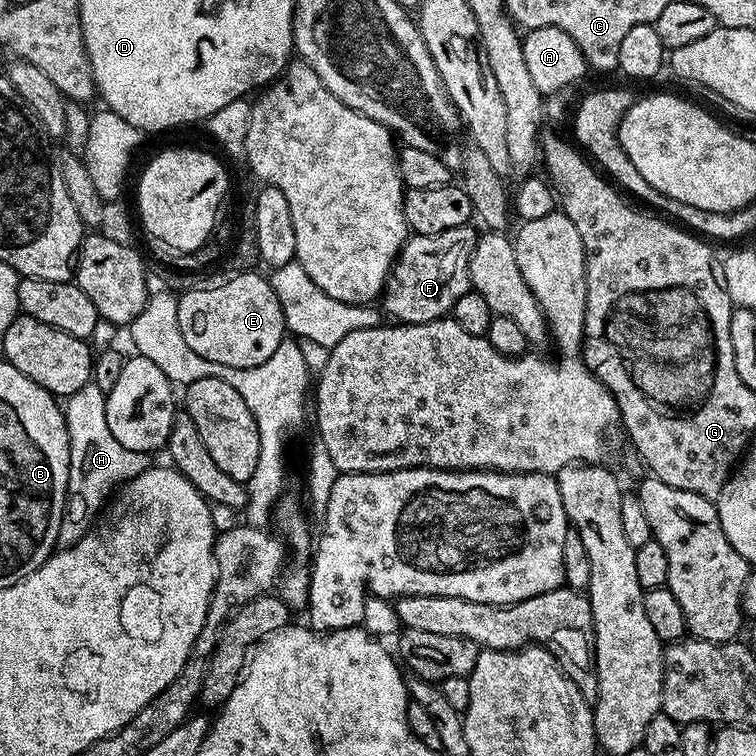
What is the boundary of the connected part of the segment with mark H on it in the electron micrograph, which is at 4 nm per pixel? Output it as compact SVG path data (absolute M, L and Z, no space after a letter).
M89 382L82 386L82 390L67 397L62 404L70 442L70 470L62 522L58 526L57 549L77 544L92 527L97 519L96 511L105 507L114 489L125 480L132 480L142 474L150 466L149 453L126 450L126 446L122 446L122 442L110 434L110 426L106 426L105 395L96 384Z

